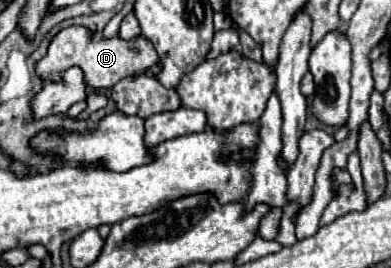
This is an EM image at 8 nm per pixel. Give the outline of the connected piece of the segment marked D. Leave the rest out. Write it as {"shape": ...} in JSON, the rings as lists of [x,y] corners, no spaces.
{"shape":[[[68,26],[60,30],[56,36],[52,36],[46,56],[36,62],[36,76],[42,82],[62,82],[64,72],[76,66],[84,74],[84,84],[100,92],[100,90],[110,90],[116,82],[124,78],[136,78],[146,74],[158,62],[160,62],[160,56],[154,44],[142,34],[130,40],[124,40],[118,34],[112,38],[104,38],[94,34],[94,30],[86,26]]]}

